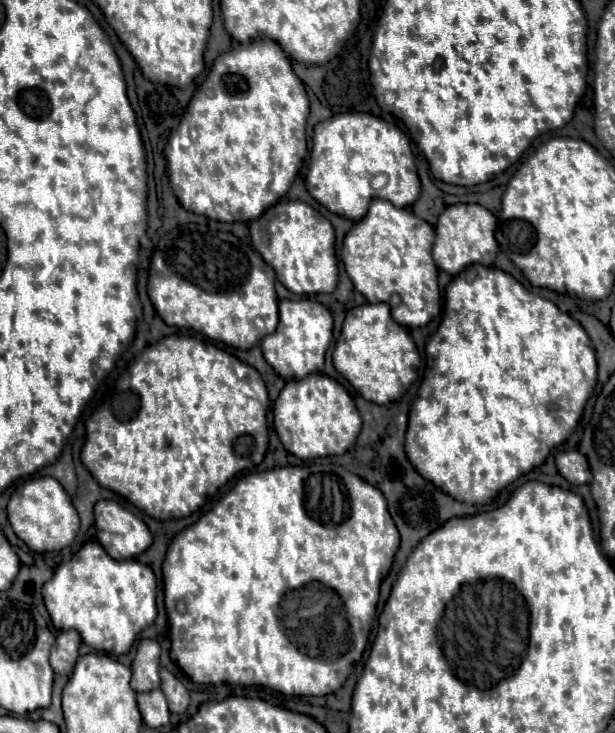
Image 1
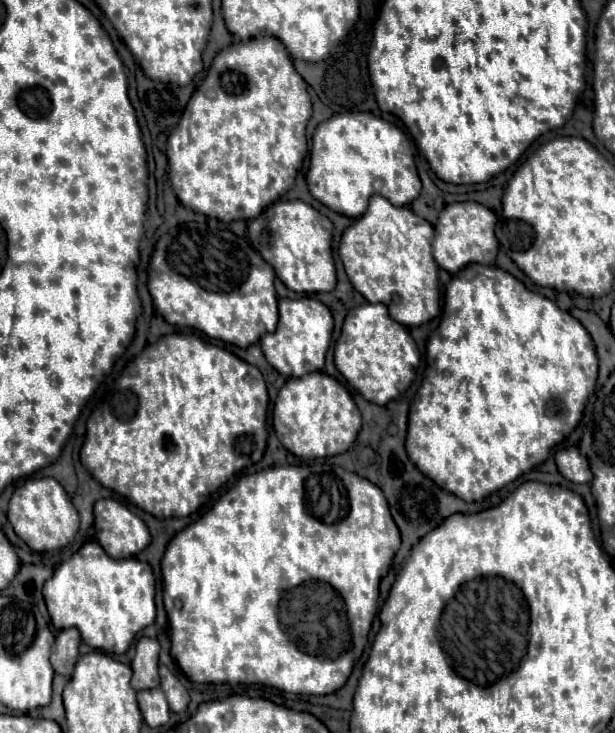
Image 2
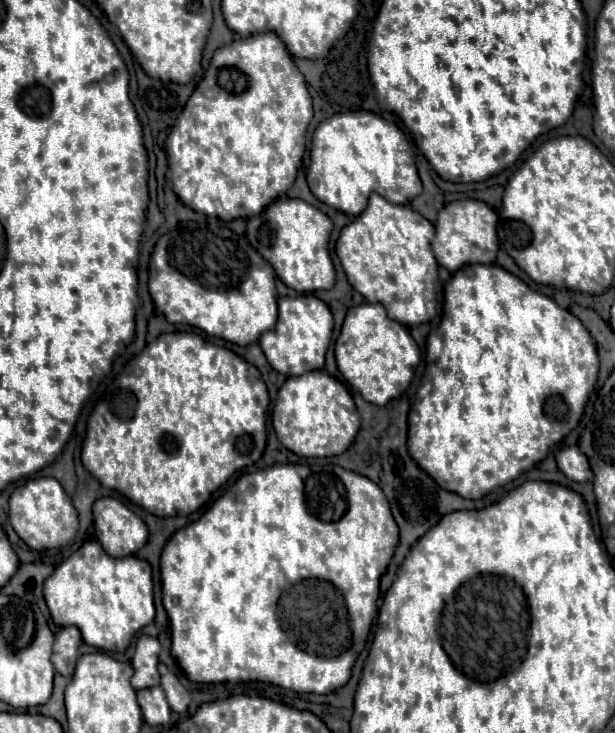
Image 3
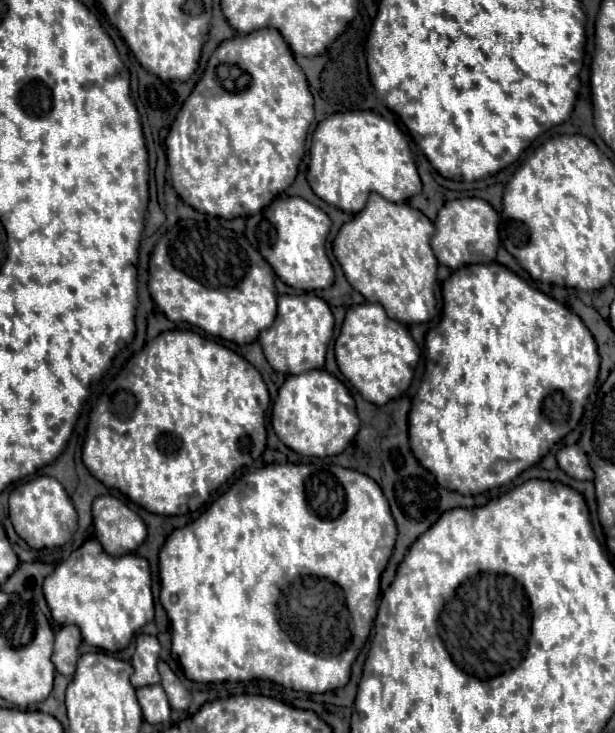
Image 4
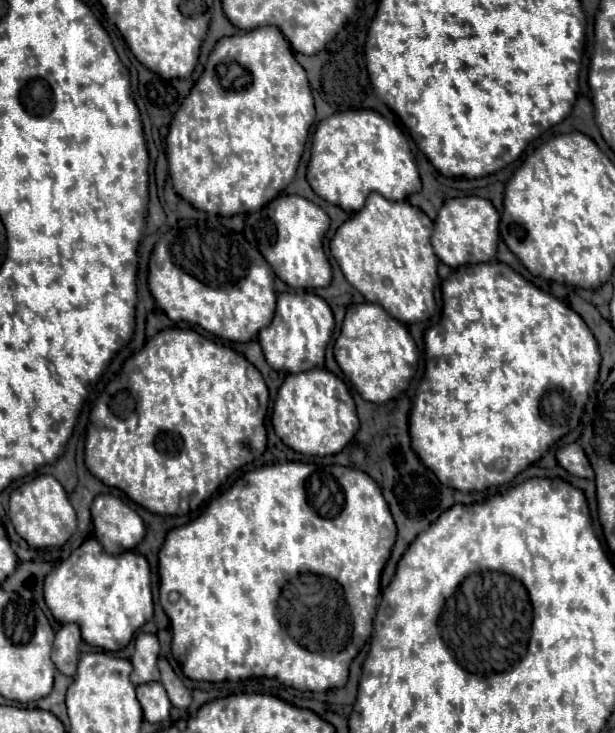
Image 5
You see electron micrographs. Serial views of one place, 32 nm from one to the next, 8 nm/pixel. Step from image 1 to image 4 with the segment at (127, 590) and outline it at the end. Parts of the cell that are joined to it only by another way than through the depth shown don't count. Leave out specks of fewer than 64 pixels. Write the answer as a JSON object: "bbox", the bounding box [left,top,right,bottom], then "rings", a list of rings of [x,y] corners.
{"bbox":[44,540,154,652],"rings":[[[96,540],[84,542],[44,580],[44,598],[58,624],[76,624],[86,644],[106,652],[124,650],[134,634],[154,618],[148,560],[138,554],[108,556]]]}

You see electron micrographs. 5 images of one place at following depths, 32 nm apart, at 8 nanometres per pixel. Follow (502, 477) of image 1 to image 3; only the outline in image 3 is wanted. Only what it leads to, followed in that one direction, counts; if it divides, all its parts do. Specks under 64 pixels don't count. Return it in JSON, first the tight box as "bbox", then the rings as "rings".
{"bbox":[408,264,598,498],"rings":[[[470,264],[452,274],[452,278],[444,284],[444,314],[436,332],[438,334],[428,336],[426,372],[408,414],[408,450],[418,462],[418,466],[426,470],[444,490],[456,492],[464,498],[482,498],[486,492],[512,482],[522,472],[530,470],[534,464],[544,460],[550,448],[578,426],[580,416],[584,412],[584,404],[594,391],[598,378],[596,344],[590,332],[572,312],[560,308],[552,298],[530,290],[520,278],[516,278],[498,264]]]}

